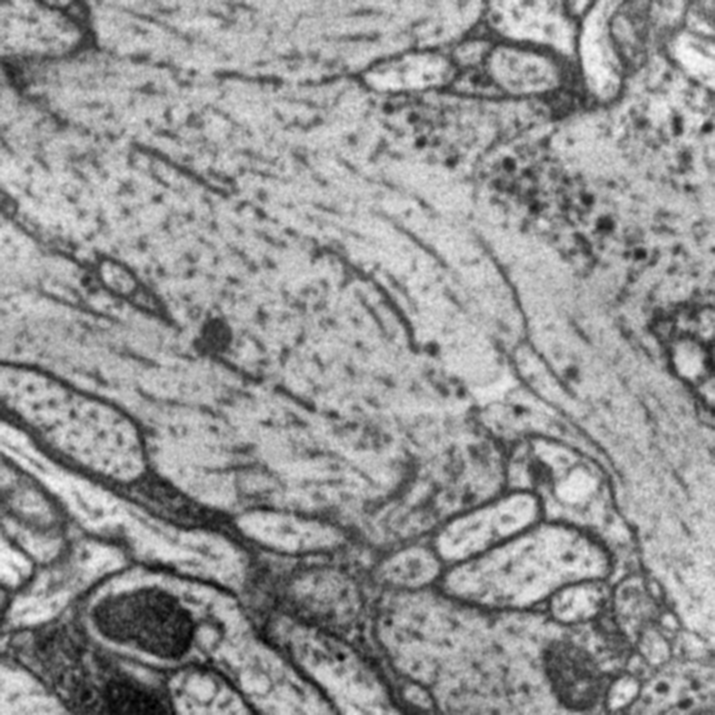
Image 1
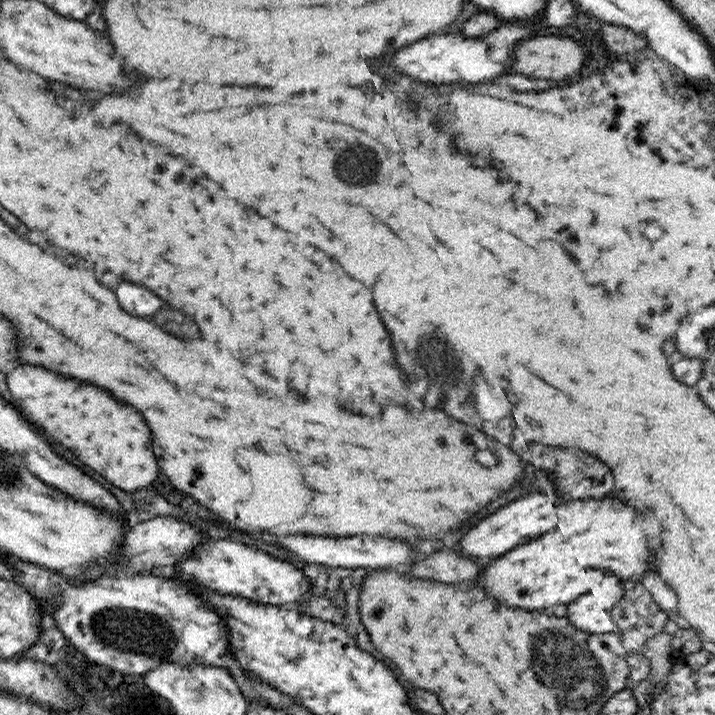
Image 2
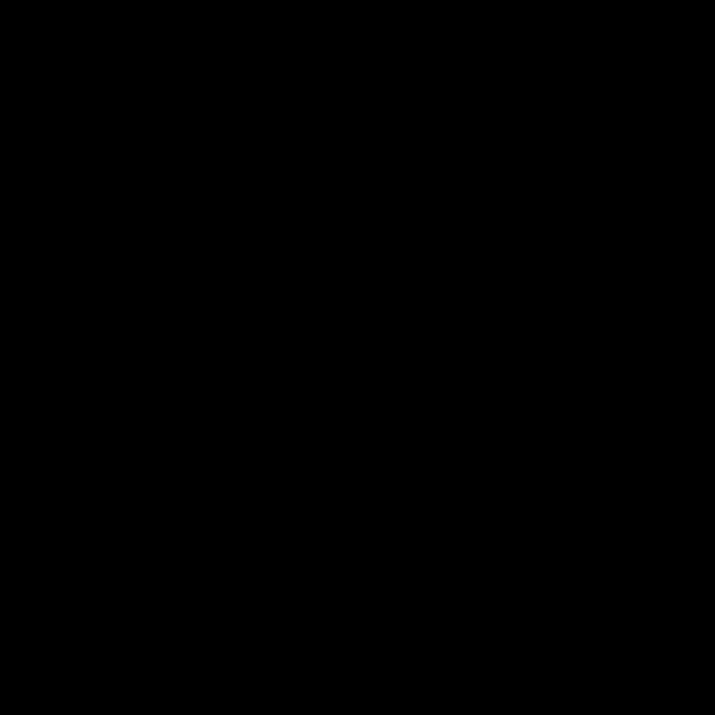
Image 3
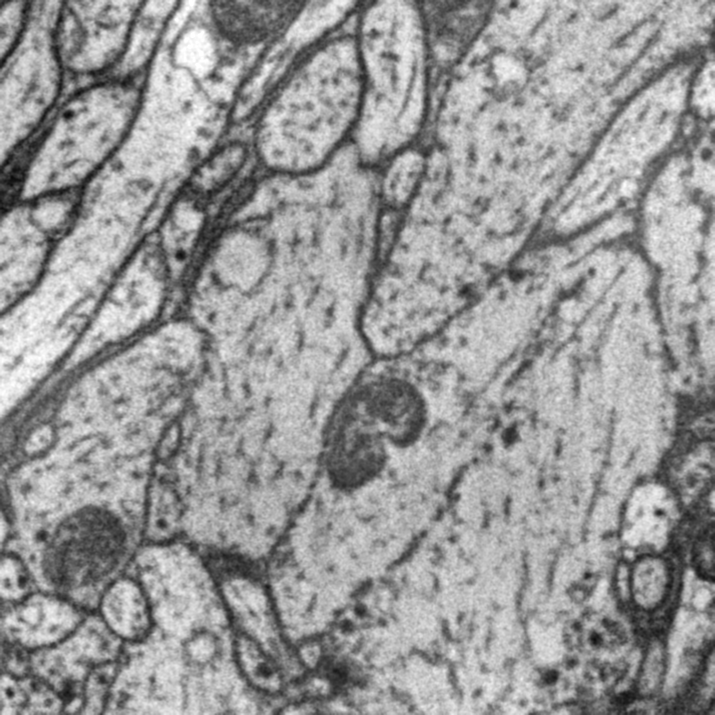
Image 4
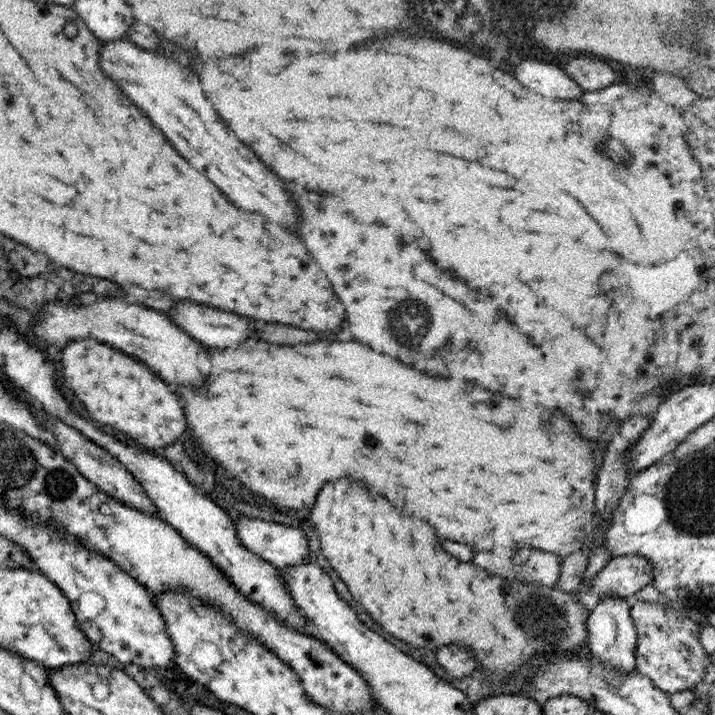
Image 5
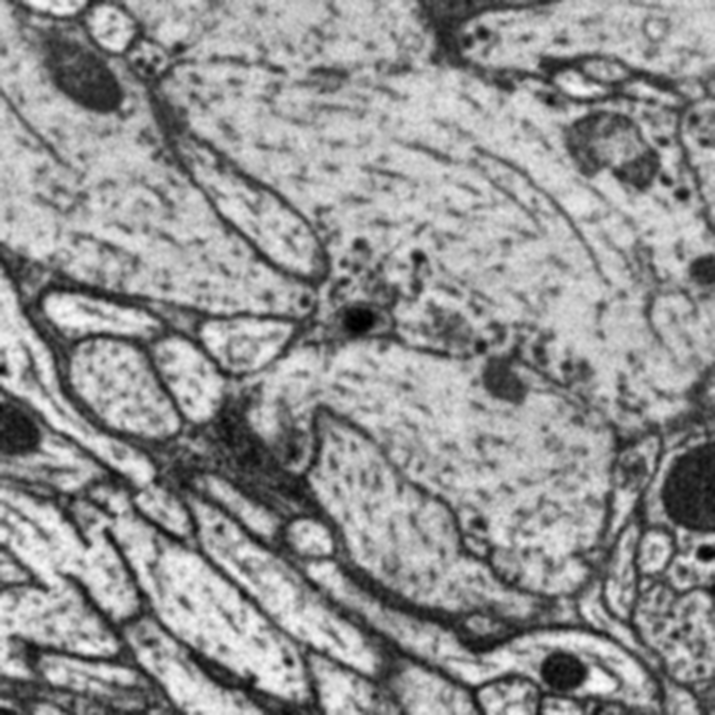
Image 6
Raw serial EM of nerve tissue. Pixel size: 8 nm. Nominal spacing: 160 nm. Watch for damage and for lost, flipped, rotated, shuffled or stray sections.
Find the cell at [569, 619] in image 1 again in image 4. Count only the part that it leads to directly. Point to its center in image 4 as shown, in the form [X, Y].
[123, 606]

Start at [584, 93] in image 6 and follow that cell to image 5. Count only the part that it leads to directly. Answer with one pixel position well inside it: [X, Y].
[547, 80]

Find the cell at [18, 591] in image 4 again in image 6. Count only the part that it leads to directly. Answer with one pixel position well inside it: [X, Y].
[553, 712]

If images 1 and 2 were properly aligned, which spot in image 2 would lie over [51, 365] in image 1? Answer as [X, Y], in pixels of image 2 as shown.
[55, 376]

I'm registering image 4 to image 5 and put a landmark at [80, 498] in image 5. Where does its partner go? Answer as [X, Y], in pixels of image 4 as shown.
[216, 80]

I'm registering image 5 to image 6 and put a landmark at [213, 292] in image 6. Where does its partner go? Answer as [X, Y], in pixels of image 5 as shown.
[220, 284]

